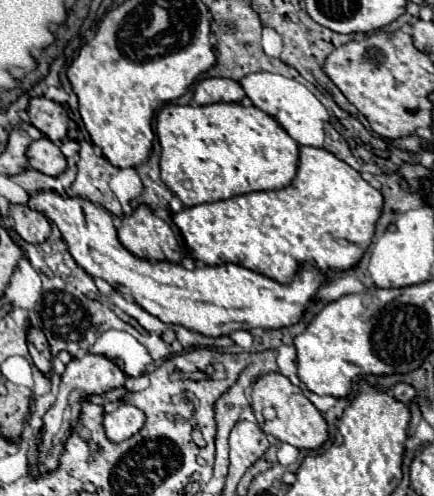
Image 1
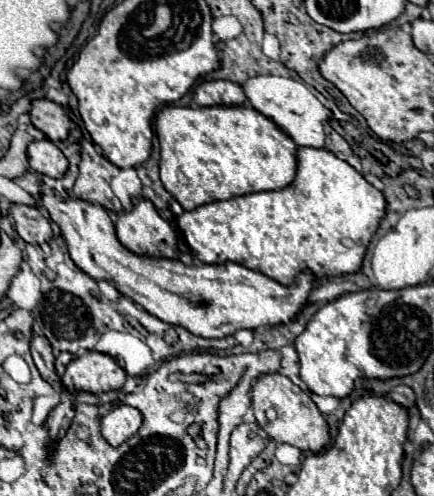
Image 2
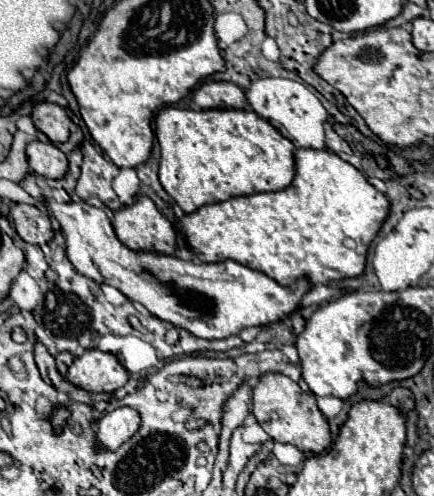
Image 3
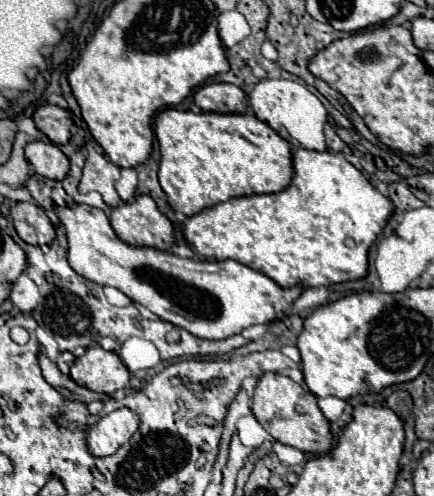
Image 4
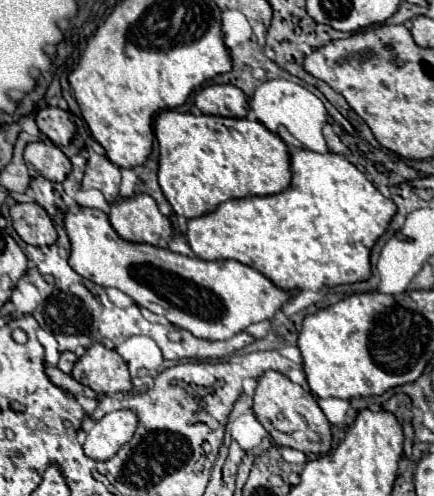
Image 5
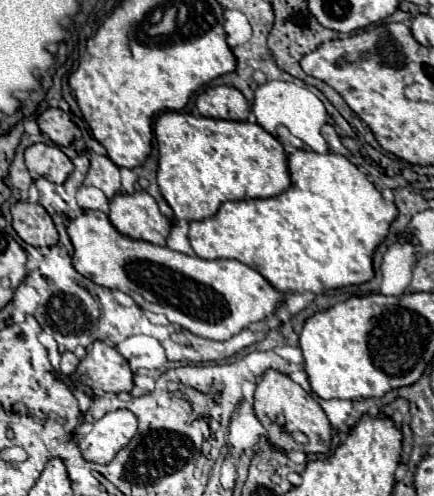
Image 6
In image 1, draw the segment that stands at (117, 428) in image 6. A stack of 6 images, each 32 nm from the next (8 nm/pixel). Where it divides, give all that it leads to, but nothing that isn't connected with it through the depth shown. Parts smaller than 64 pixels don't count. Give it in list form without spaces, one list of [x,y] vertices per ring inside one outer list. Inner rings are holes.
[[[122,402],[114,412],[104,416],[104,432],[106,438],[114,444],[120,444],[134,436],[144,426],[144,412],[136,406]]]

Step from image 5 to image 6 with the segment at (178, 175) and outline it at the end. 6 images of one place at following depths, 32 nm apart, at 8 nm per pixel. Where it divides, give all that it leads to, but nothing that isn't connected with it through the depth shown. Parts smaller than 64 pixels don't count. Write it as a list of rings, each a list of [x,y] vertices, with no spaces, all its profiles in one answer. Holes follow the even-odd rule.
[[[164,112],[154,124],[158,140],[158,186],[174,216],[186,222],[210,218],[228,200],[272,198],[290,186],[282,144],[250,122],[228,122]]]

